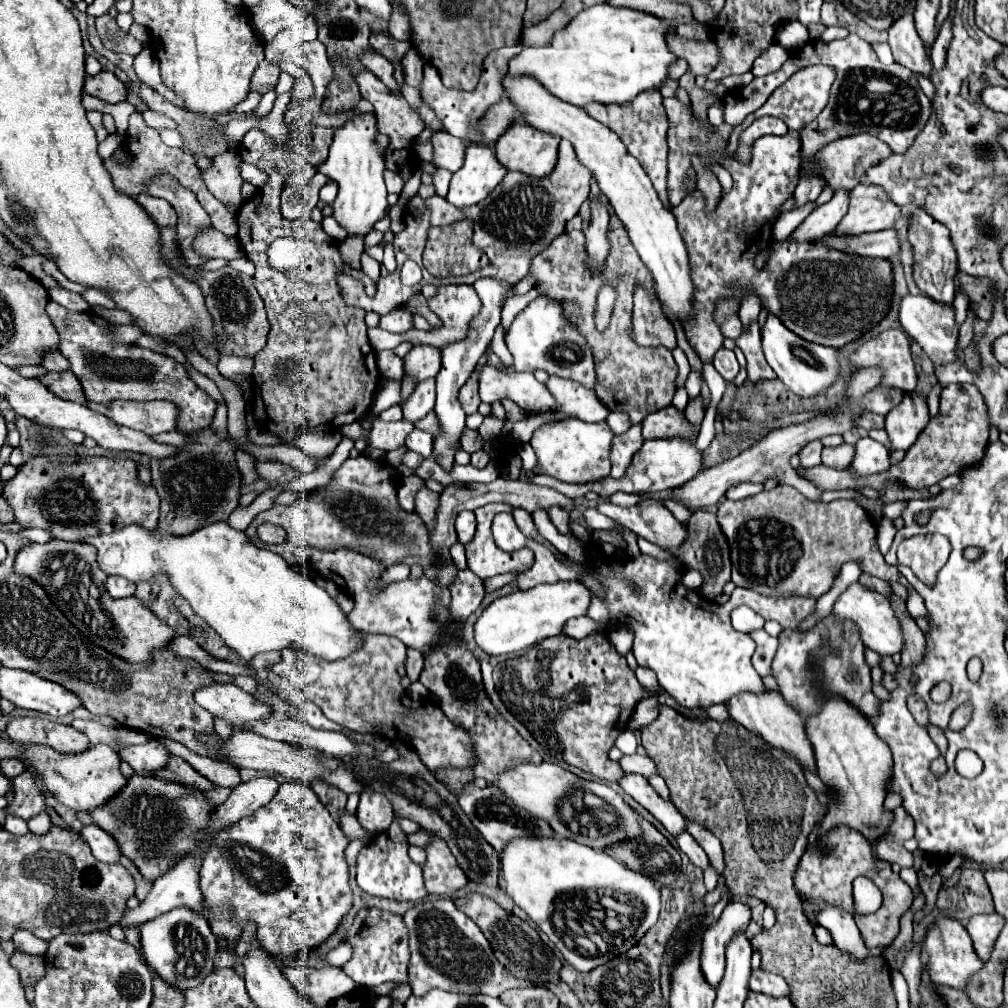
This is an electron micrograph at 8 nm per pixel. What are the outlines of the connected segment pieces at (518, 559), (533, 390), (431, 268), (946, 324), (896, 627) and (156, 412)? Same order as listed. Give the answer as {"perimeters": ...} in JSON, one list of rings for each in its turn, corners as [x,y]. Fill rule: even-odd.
{"perimeters":[[[[488,504],[474,510],[478,528],[474,538],[466,544],[466,556],[468,556],[468,568],[482,580],[498,574],[508,574],[508,572],[526,572],[526,568],[530,568],[534,560],[532,550],[528,548],[516,552],[504,552],[494,544],[490,524],[492,518],[500,512],[512,512],[512,506]]],[[[482,366],[480,370],[474,368],[472,376],[478,380],[478,394],[486,404],[502,400],[506,396],[512,398],[528,414],[544,414],[556,410],[556,400],[548,388],[534,378],[534,374],[502,374],[490,366]]],[[[460,220],[444,228],[432,228],[428,234],[426,250],[424,250],[424,268],[436,278],[464,276],[474,270],[480,270],[484,262],[488,262],[488,258],[486,254],[480,252],[480,248],[472,244],[472,232],[474,232],[472,220]]],[[[904,296],[900,300],[900,312],[898,312],[900,324],[906,330],[908,336],[912,336],[922,350],[928,354],[928,358],[938,364],[948,364],[956,360],[956,340],[958,340],[958,328],[954,322],[954,310],[946,308],[942,304],[934,304],[926,296]]],[[[860,582],[856,584],[850,584],[836,600],[834,608],[832,608],[832,616],[840,622],[846,622],[850,620],[858,632],[860,632],[860,638],[864,642],[864,646],[876,650],[880,656],[888,654],[896,654],[902,650],[902,634],[900,634],[900,624],[898,624],[898,618],[894,616],[892,608],[890,608],[890,602],[886,596],[878,594],[876,590],[870,590],[870,588],[864,588]]],[[[114,400],[112,404],[92,404],[86,402],[90,410],[96,410],[104,416],[110,416],[116,424],[128,426],[132,430],[140,430],[148,436],[174,432],[178,414],[174,404],[168,400],[154,400],[154,402],[132,402],[132,400]]]]}

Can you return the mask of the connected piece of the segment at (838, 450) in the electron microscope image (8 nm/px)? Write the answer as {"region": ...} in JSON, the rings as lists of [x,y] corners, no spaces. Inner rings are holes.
{"region":[[[848,444],[822,450],[822,464],[836,468],[836,470],[846,470],[846,466],[850,466],[852,458],[854,458],[854,446],[848,446]]]}

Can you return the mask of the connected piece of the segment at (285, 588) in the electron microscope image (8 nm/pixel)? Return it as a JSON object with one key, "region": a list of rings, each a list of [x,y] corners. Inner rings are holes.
{"region":[[[226,520],[204,524],[196,532],[180,538],[168,536],[158,528],[148,530],[140,524],[128,524],[120,532],[88,537],[81,542],[96,546],[98,566],[106,574],[128,578],[134,584],[142,580],[152,580],[154,576],[168,576],[172,588],[176,588],[176,592],[184,600],[188,600],[192,610],[210,628],[214,628],[220,634],[220,638],[244,658],[246,664],[260,652],[282,650],[290,646],[294,646],[300,652],[312,652],[326,660],[346,658],[356,646],[360,646],[358,630],[354,630],[348,624],[346,614],[340,610],[334,598],[330,598],[320,586],[316,586],[314,580],[286,566],[282,556],[270,550],[262,550],[256,544],[248,542],[246,532],[234,530]]]}

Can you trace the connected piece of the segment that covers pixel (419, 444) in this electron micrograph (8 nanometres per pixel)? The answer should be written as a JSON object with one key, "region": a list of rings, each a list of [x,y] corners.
{"region":[[[414,430],[406,438],[406,448],[412,452],[418,452],[422,458],[428,458],[432,454],[432,436],[422,430]]]}

